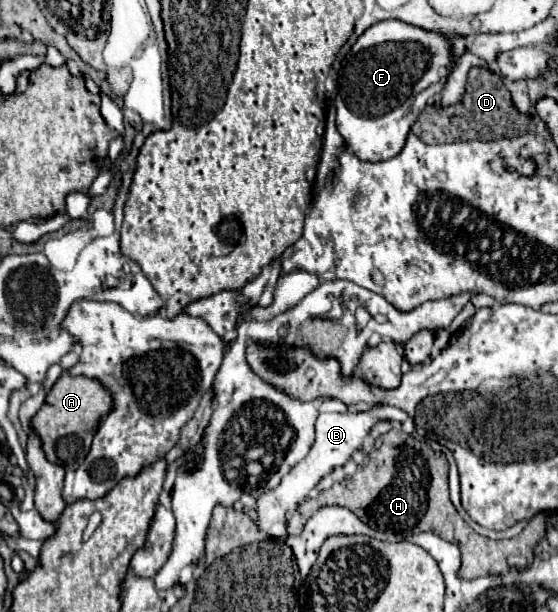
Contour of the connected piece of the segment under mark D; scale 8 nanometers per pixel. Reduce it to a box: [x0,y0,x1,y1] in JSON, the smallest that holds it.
[412,68,532,144]

